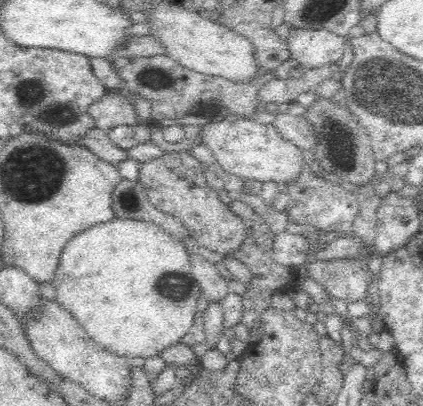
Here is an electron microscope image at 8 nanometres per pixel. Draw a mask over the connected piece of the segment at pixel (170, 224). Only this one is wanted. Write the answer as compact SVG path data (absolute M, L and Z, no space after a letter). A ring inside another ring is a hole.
M131 158L117 165L120 183L112 191L114 215L120 219L137 219L158 225L163 231L183 240L190 237L184 224L170 215L155 209L148 200L144 189L139 185L139 163Z

